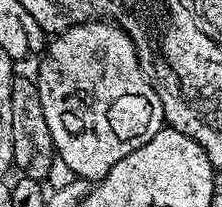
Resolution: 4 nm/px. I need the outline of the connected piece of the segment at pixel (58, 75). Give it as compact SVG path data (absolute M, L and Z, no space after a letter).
M106 19L88 20L85 24L71 26L66 32L56 33L48 41L47 47L41 56L41 65L39 66L36 82L39 90L39 102L43 102L43 118L47 118L47 130L51 130L53 146L60 163L71 166L74 177L88 182L102 180L111 170L111 166L115 166L115 162L127 158L127 154L131 154L135 150L139 150L139 146L151 142L151 138L155 138L155 134L165 124L165 115L163 114L163 106L159 102L159 94L153 89L152 84L149 82L149 77L142 70L131 38L118 24Z

